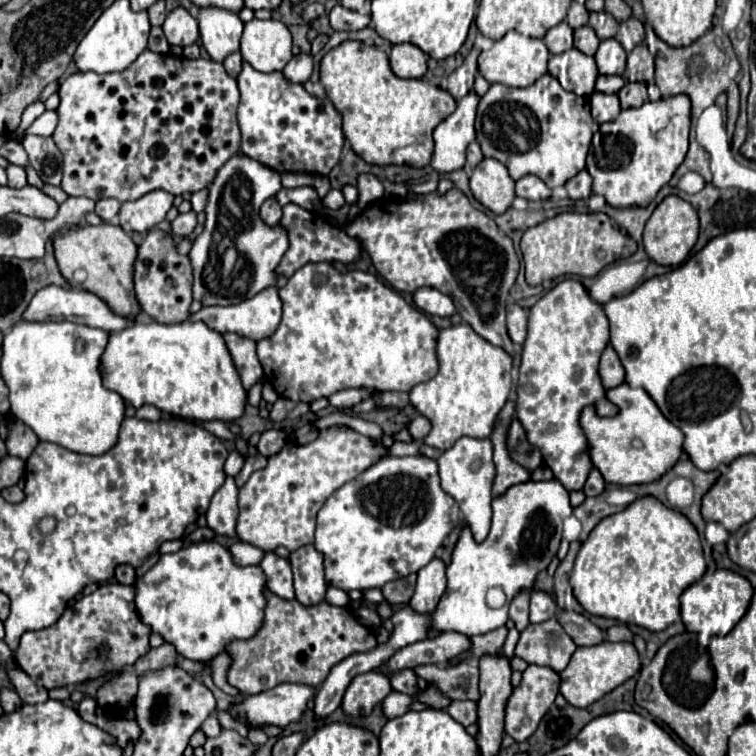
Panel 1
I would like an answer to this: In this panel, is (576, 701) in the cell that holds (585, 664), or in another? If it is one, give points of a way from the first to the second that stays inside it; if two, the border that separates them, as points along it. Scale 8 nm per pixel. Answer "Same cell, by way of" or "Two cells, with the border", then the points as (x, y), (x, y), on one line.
Same cell, by way of (581, 684)

